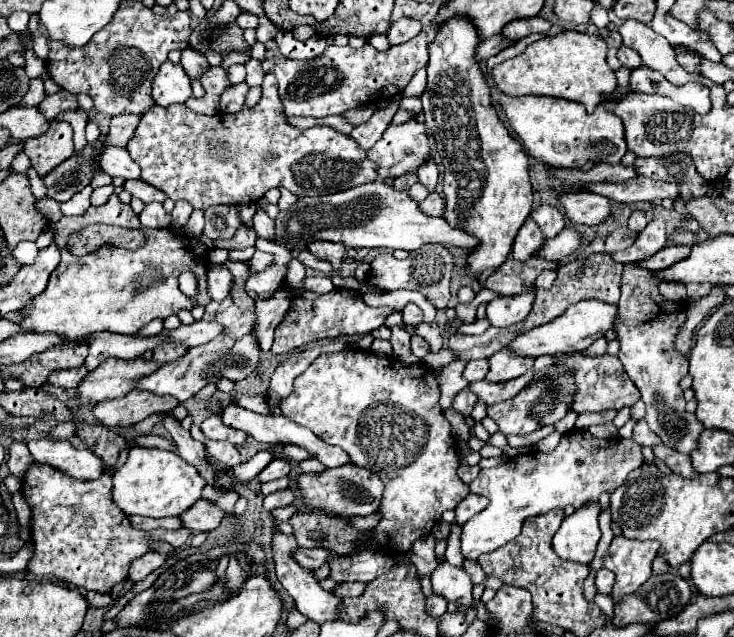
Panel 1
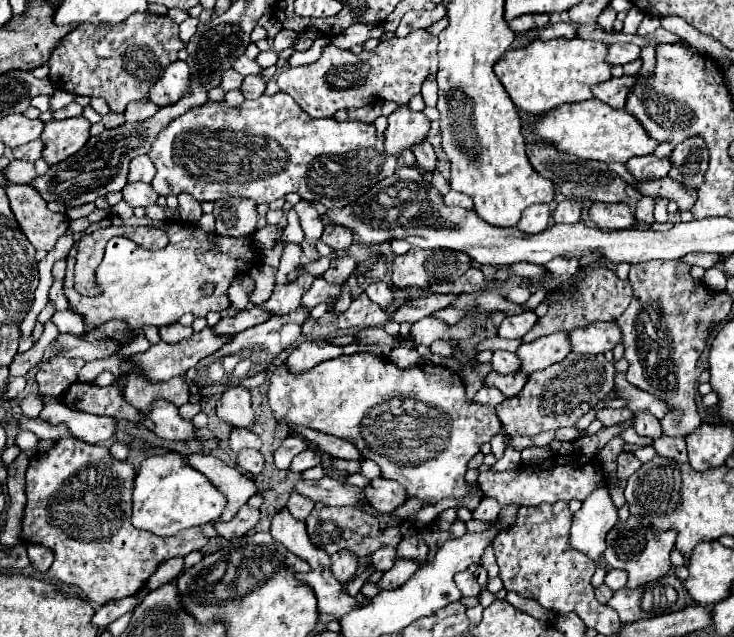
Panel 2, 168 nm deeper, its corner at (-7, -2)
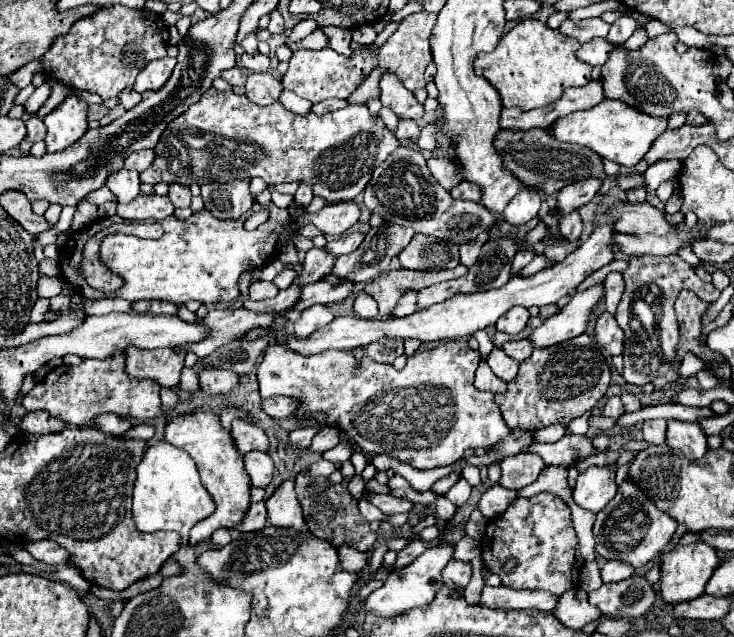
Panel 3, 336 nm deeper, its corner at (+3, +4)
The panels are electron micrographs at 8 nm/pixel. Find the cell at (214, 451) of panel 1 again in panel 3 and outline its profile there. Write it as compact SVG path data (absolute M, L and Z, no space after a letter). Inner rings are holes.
M252 450L252 452L244 454L244 470L252 480L252 486L266 488L270 484L270 480L272 480L274 464L272 464L268 454Z

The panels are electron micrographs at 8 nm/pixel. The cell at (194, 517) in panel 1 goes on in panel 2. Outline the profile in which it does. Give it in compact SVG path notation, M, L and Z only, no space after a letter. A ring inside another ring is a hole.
M242 506L240 512L234 516L234 520L230 520L226 524L216 524L214 528L222 538L232 540L232 538L240 538L240 536L248 534L250 530L254 530L258 520L260 520L260 510L258 508Z

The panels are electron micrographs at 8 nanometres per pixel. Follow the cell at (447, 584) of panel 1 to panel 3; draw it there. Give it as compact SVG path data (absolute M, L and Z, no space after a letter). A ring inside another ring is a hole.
M450 560L448 566L442 570L442 578L448 584L448 588L466 588L470 578L472 578L470 564L458 562L458 560Z

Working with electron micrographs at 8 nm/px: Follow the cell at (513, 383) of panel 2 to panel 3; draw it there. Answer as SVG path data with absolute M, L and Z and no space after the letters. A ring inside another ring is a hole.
M494 348L490 352L490 368L504 382L512 382L512 378L516 378L516 374L518 374L518 362L504 356L504 352L500 348Z

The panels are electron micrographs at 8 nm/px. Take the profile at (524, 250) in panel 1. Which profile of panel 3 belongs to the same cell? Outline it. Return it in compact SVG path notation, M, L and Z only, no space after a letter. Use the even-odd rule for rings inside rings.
M518 192L504 210L504 220L512 226L528 224L538 216L538 210L540 210L540 196L536 192Z

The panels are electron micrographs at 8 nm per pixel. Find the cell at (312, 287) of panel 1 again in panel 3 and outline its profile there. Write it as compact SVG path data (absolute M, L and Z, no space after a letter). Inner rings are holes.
M350 234L350 236L346 236L346 238L338 238L338 240L330 240L326 246L324 246L324 250L328 252L328 254L332 254L332 256L342 256L342 254L350 254L350 252L354 252L358 246L360 246L360 242L364 240L364 236L362 234Z

